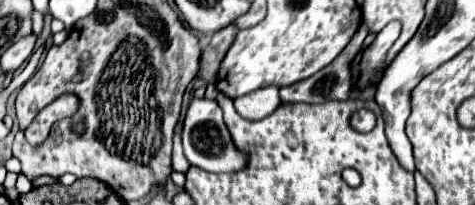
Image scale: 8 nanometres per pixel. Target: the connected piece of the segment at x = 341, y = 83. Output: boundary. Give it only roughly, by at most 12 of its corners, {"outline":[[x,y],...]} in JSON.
{"outline":[[361,24],[343,52],[303,82],[279,91],[281,102],[373,100],[355,88],[351,62],[367,36]]}

